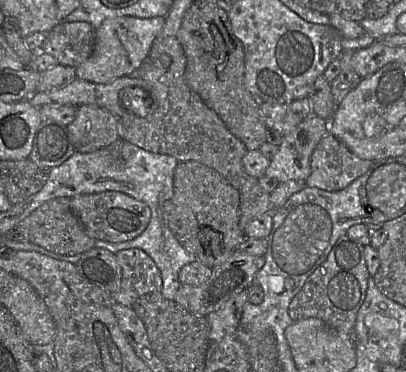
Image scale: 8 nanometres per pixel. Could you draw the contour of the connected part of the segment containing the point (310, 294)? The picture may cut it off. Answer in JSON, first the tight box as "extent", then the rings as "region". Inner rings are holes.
{"extent":[288,235,368,345],"region":[[[343,235],[333,245],[326,260],[313,271],[302,289],[292,298],[288,314],[294,322],[311,317],[318,318],[328,327],[346,334],[356,345],[355,322],[366,296],[368,277],[364,246]]]}

